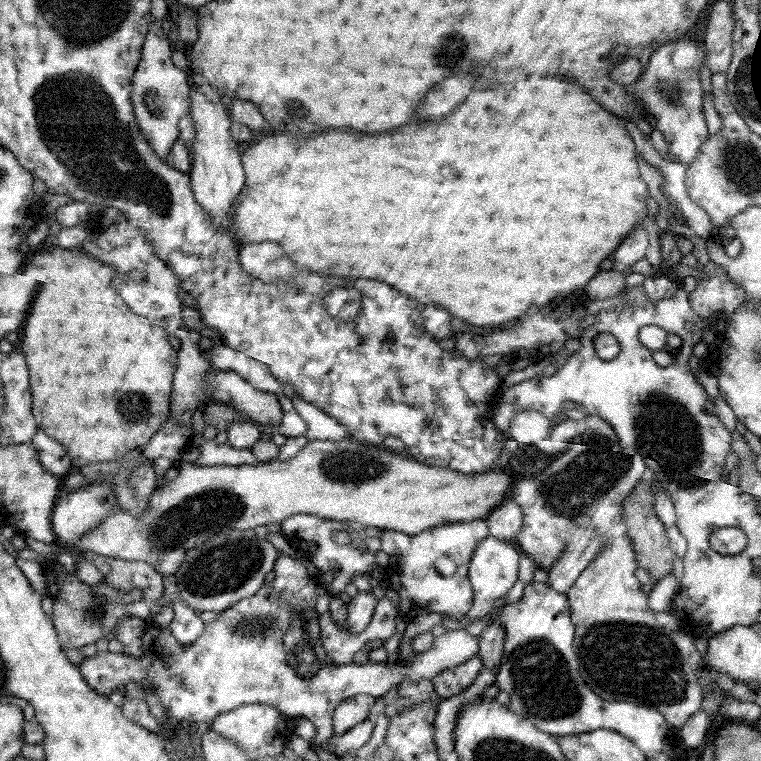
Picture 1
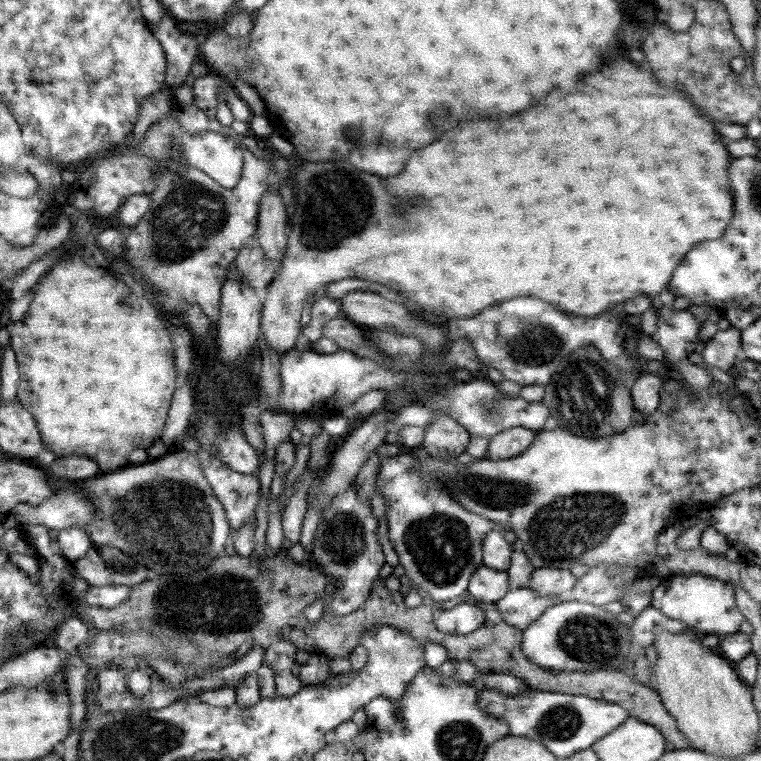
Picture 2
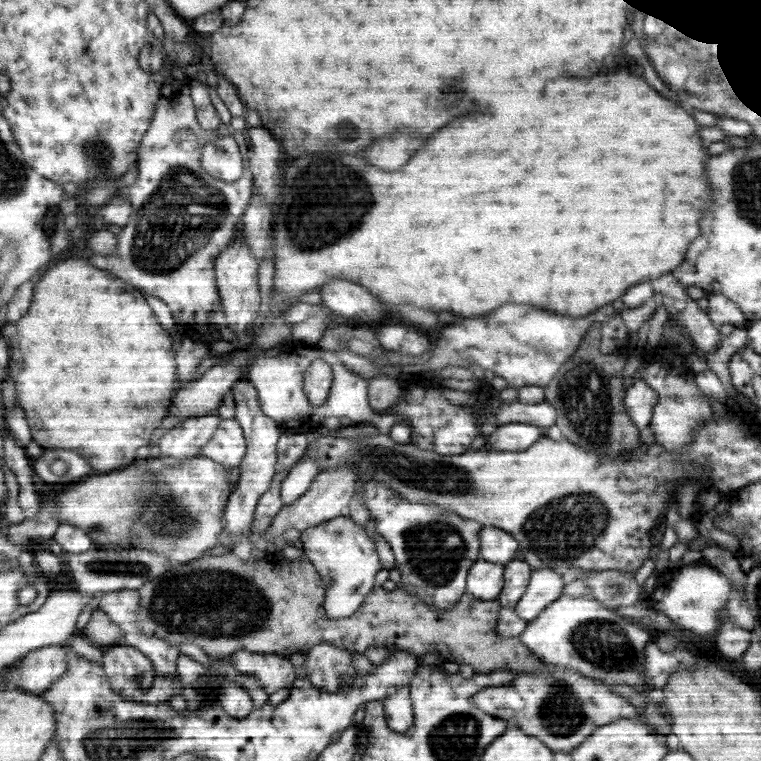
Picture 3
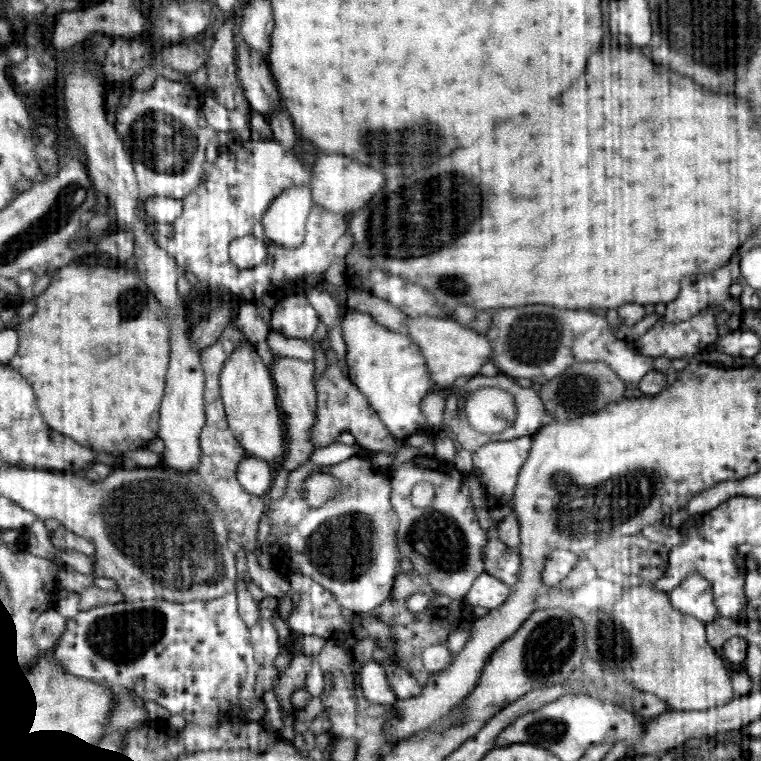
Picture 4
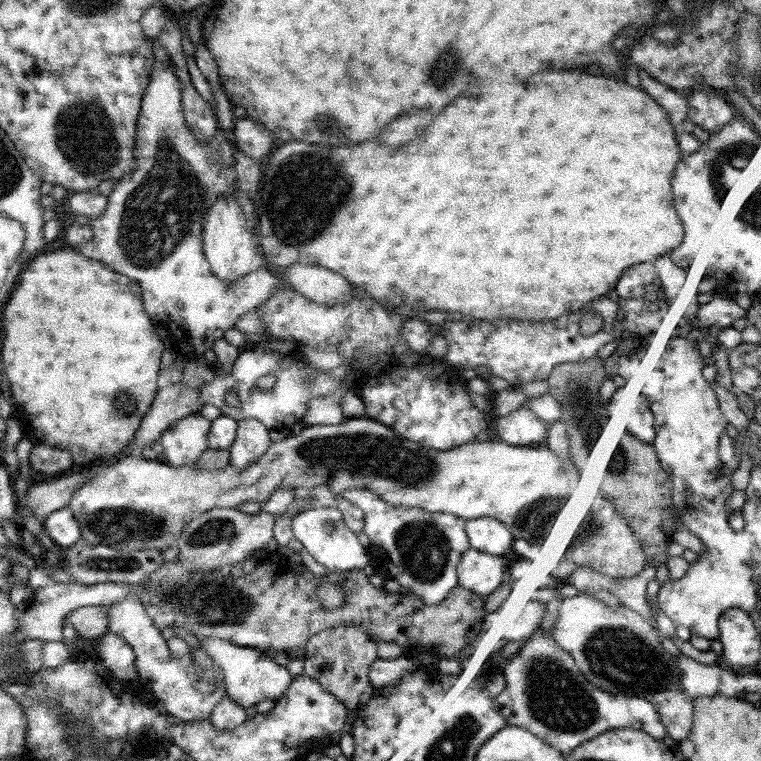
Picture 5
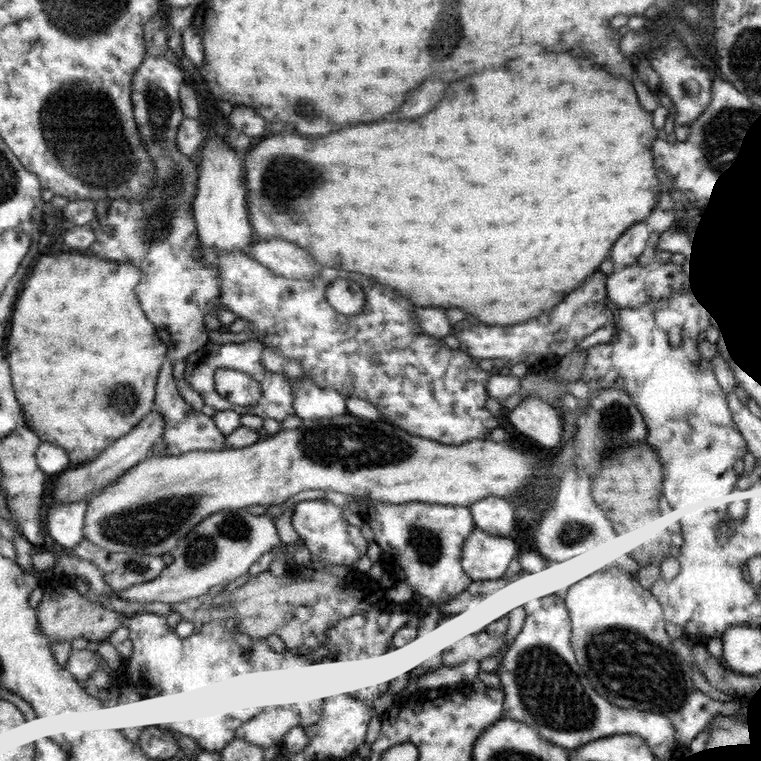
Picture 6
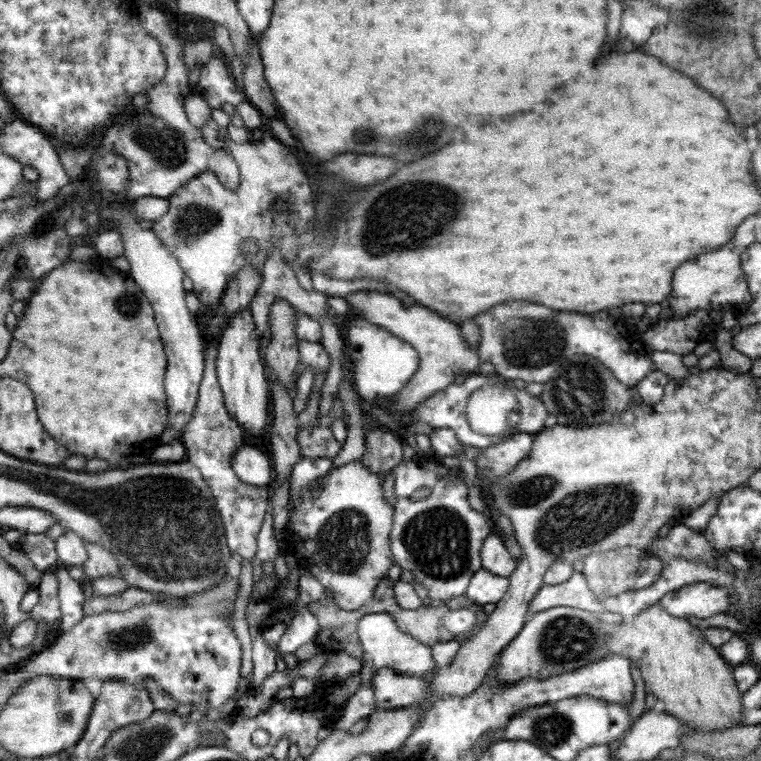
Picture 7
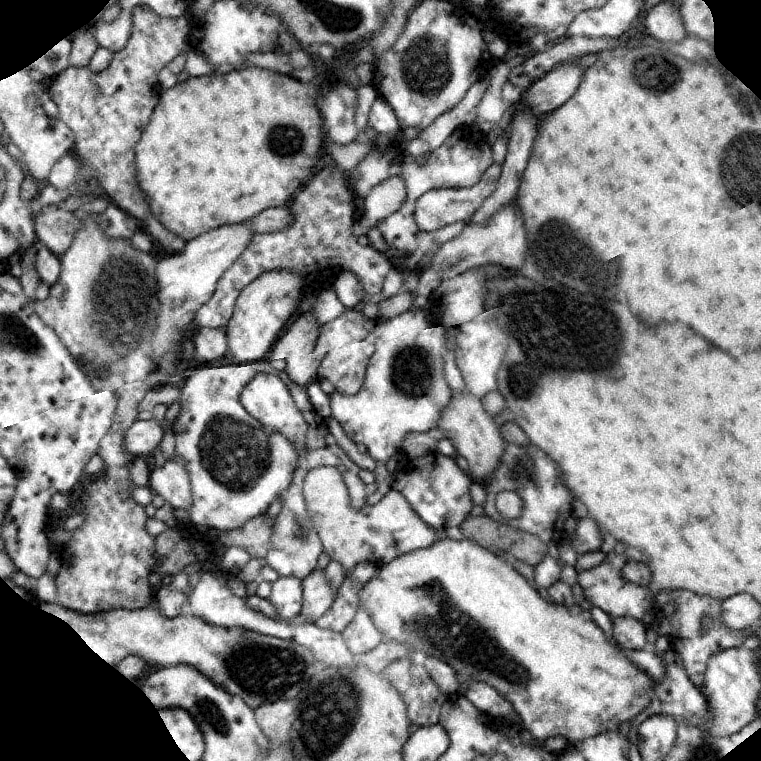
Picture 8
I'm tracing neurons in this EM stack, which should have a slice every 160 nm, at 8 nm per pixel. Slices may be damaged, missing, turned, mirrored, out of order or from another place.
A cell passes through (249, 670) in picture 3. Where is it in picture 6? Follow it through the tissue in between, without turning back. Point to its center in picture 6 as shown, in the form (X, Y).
(267, 730)

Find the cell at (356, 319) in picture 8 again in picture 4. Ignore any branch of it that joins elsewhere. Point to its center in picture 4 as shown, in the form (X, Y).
(340, 407)

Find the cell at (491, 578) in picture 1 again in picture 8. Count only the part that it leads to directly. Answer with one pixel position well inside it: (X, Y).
(285, 596)

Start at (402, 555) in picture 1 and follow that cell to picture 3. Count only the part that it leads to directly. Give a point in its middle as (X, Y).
(433, 548)

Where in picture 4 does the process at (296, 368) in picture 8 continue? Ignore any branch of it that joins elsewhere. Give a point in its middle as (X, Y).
(298, 399)

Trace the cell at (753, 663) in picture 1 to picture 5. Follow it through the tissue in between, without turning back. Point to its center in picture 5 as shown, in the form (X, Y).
(741, 643)

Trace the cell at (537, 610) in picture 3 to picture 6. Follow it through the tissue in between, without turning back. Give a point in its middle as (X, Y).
(456, 649)

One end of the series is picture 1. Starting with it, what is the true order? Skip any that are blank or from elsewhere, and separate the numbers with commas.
1, 6, 5, 3, 2, 7, 4, 8

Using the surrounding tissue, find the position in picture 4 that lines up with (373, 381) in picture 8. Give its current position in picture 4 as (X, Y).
(373, 394)

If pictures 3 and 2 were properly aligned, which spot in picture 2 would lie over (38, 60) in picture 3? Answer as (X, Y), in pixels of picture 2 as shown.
(38, 60)

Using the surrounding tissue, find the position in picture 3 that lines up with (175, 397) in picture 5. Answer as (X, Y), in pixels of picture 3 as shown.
(184, 403)

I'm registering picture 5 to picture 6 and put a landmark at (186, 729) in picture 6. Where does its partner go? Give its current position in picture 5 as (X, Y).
(163, 704)

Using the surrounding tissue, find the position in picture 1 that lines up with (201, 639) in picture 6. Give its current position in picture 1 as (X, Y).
(209, 651)

